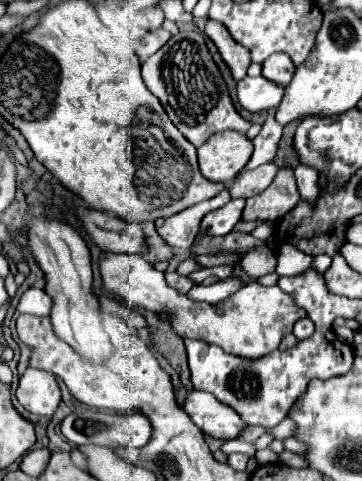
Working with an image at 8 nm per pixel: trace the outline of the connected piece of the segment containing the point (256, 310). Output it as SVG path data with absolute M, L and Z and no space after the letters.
M103 252L99 256L99 272L103 288L125 298L133 308L169 312L171 326L179 336L207 340L209 344L217 344L225 352L237 356L259 358L267 352L277 350L281 338L291 334L293 324L307 316L307 312L295 304L293 296L283 292L279 286L261 286L259 282L249 282L239 292L231 294L231 306L209 306L191 302L187 296L179 294L165 282L163 272L155 270L143 256L137 254Z

